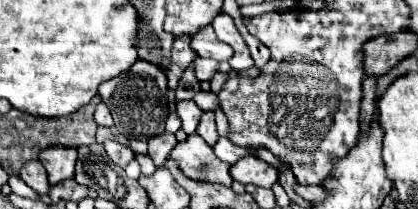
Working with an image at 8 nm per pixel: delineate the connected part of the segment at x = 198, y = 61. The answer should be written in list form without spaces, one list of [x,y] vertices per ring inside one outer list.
[[[197,57],[193,62],[195,76],[199,81],[210,81],[217,73],[218,65],[213,59]]]

